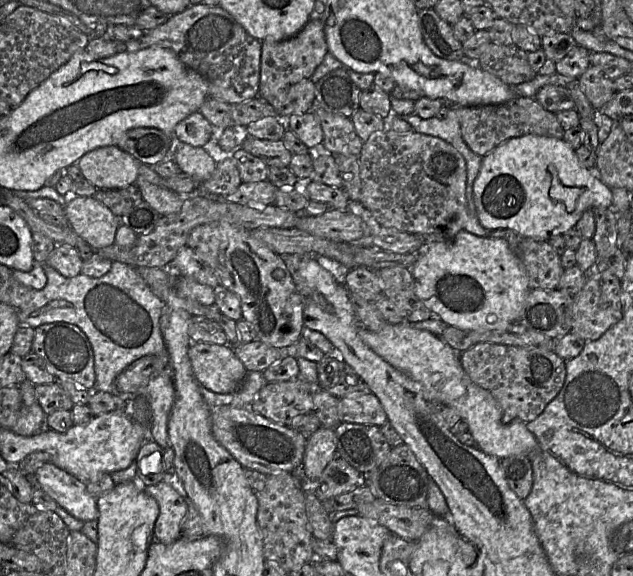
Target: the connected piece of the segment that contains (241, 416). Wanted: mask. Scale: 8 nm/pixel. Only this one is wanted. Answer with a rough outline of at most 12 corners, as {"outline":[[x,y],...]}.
{"outline":[[249,407],[213,409],[214,438],[265,475],[300,470],[306,439]]}

